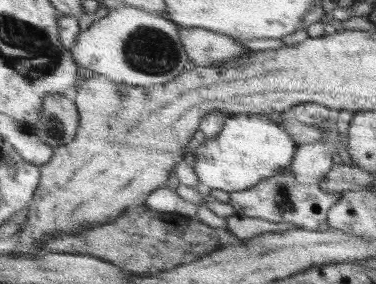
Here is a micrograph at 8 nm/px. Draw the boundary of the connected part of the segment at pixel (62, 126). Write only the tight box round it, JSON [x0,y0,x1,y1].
[21,95,80,149]

